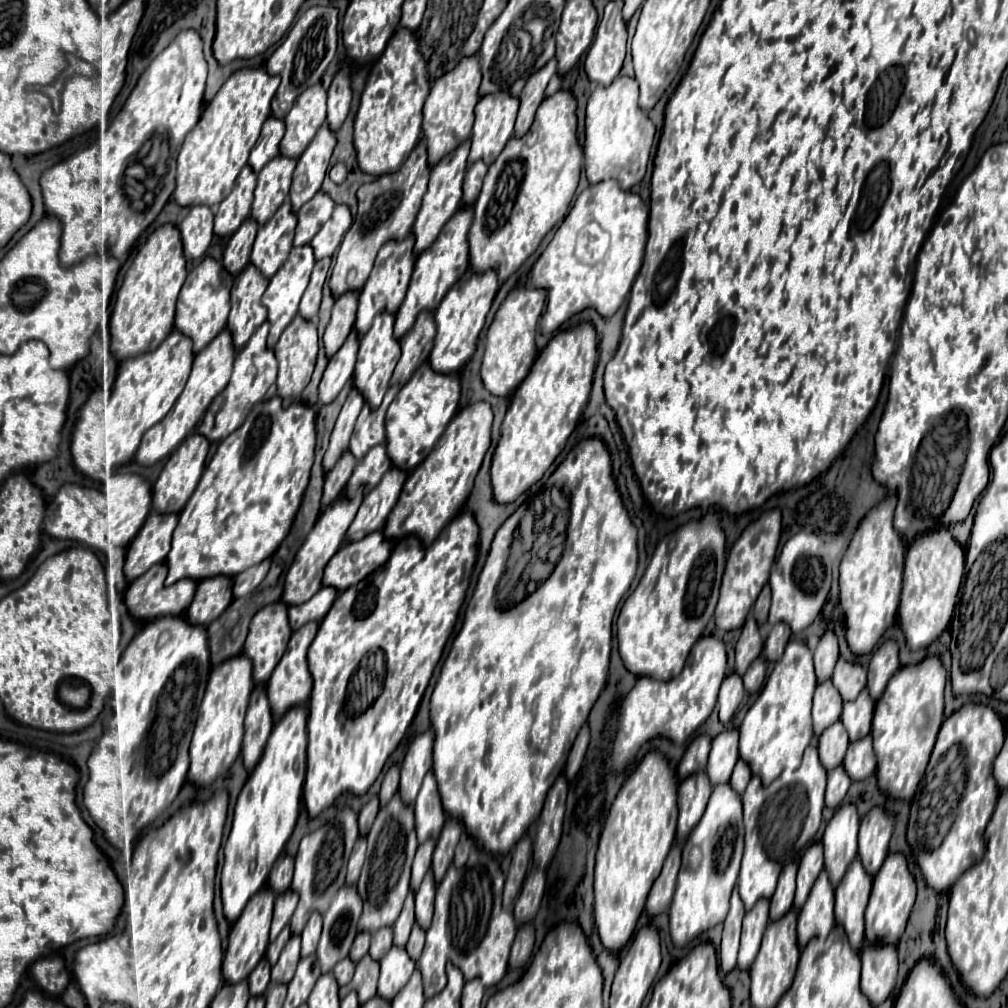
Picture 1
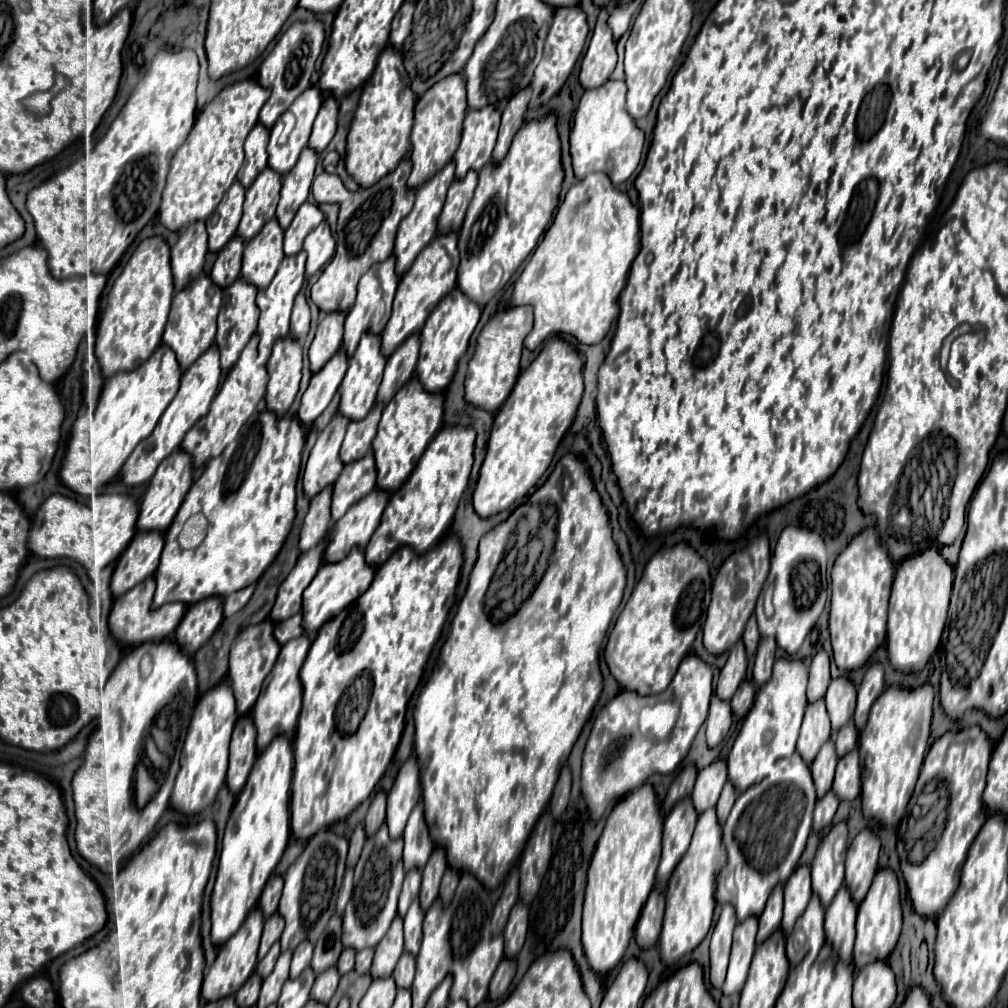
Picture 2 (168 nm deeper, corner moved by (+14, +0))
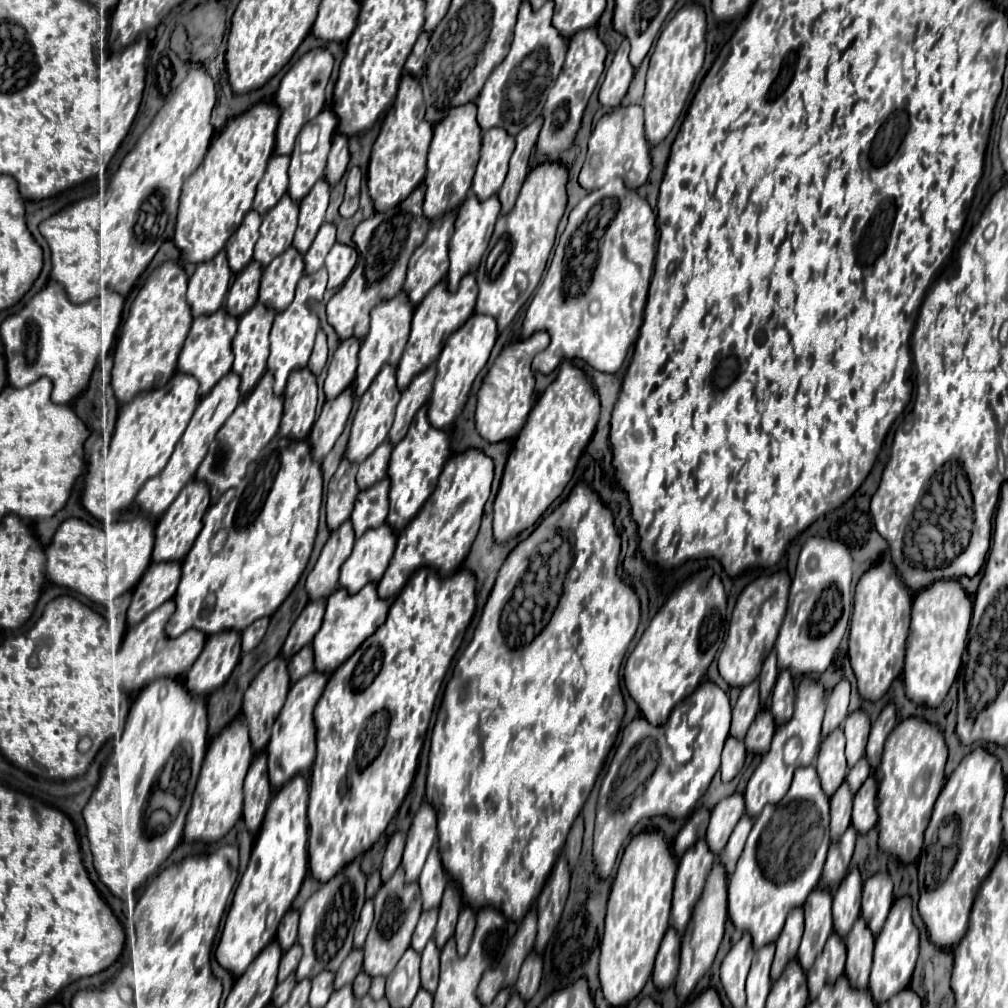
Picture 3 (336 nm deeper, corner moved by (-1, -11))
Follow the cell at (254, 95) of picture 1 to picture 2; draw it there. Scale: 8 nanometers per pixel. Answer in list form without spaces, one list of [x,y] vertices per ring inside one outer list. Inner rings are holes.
[[[238,81],[220,91],[198,115],[186,143],[176,151],[168,181],[162,193],[158,221],[170,231],[182,231],[194,221],[206,221],[222,195],[236,181],[236,173],[244,163],[244,141],[258,123],[260,107],[268,101],[268,89],[258,81]]]

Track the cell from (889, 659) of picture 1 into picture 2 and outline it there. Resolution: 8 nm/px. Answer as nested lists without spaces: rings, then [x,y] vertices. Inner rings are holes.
[[[872,663],[868,667],[864,681],[860,685],[860,691],[858,691],[858,705],[856,705],[856,713],[854,713],[854,725],[858,731],[864,729],[870,707],[880,697],[882,691],[884,691],[884,669],[880,663]]]

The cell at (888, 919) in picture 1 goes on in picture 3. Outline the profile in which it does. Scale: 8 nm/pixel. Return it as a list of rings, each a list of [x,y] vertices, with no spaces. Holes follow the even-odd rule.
[[[901,896],[893,902],[889,916],[885,920],[885,926],[875,938],[875,954],[873,954],[873,970],[871,970],[871,978],[869,978],[869,992],[877,1004],[885,1002],[887,998],[895,996],[899,990],[909,986],[917,954],[919,954],[919,930],[911,918],[911,898]]]

